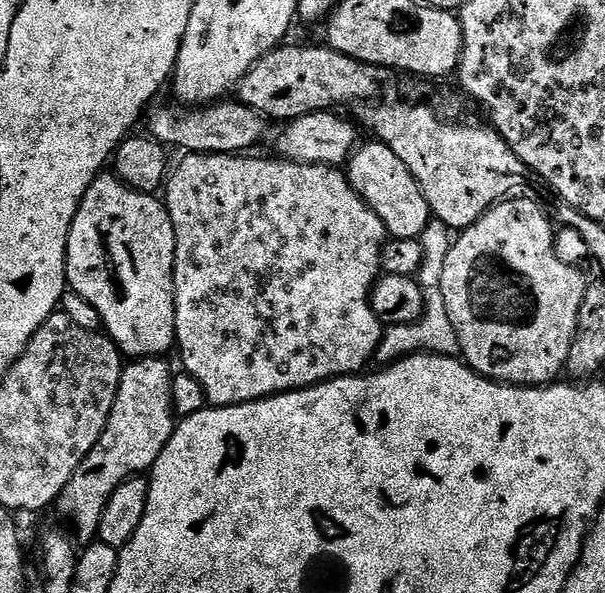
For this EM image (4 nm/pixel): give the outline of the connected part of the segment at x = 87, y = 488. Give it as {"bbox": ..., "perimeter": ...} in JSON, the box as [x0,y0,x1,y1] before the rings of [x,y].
{"bbox":[57,358,177,542],"perimeter":[[[135,358],[124,367],[121,374],[121,382],[117,390],[117,398],[113,402],[113,410],[109,414],[109,422],[93,450],[85,454],[81,466],[69,478],[65,490],[59,495],[57,509],[73,527],[79,531],[78,539],[83,542],[91,542],[96,539],[101,514],[113,498],[113,490],[121,486],[121,482],[131,479],[132,476],[150,473],[152,466],[161,458],[161,450],[169,442],[169,438],[175,433],[177,417],[175,415],[175,406],[173,403],[173,371],[167,365],[168,361],[163,358]]]}

